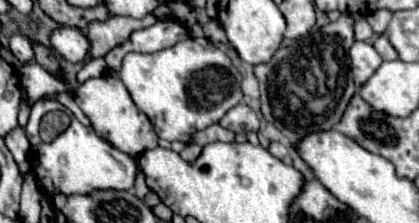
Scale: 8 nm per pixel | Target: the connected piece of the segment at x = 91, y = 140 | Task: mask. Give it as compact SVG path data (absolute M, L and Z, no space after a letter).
M37 105L31 107L31 117L27 125L27 139L31 143L29 151L29 163L31 169L43 187L45 195L87 195L95 189L121 189L127 191L133 187L137 169L135 169L135 159L129 157L127 153L115 149L109 145L105 139L101 139L93 129L81 125L77 117L71 113L71 125L55 137L51 143L43 143L39 139L39 125L37 125Z

